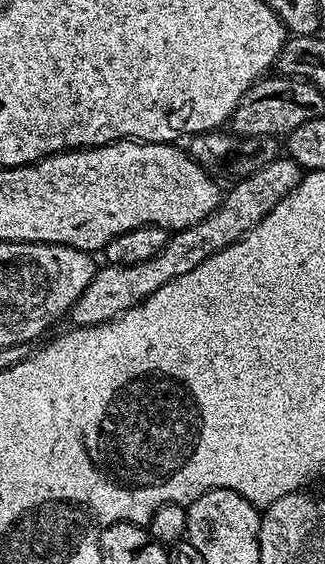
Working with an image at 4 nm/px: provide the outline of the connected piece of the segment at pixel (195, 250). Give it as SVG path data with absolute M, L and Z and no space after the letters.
M279 155L277 160L268 162L260 170L256 170L251 176L241 177L238 184L229 193L223 195L218 208L211 216L205 216L196 226L188 226L175 231L169 237L160 254L153 256L148 262L140 264L106 264L95 271L90 285L84 290L84 294L73 304L68 313L71 325L79 328L96 326L124 314L137 304L142 304L160 286L180 278L180 274L188 274L188 270L196 270L200 262L212 258L220 250L232 246L248 230L252 230L267 214L288 195L291 190L302 181L304 170L289 155Z

